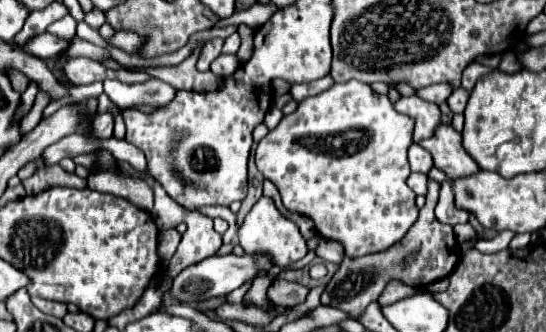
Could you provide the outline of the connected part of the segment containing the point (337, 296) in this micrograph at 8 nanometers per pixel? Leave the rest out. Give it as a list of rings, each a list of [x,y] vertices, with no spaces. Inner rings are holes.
[[[428,180],[428,194],[426,194],[426,204],[420,210],[418,220],[412,224],[408,230],[406,238],[390,246],[388,250],[368,254],[362,258],[344,258],[338,272],[332,276],[328,286],[322,292],[322,304],[334,306],[340,310],[350,312],[352,316],[362,314],[370,302],[376,302],[380,294],[384,292],[386,284],[392,280],[398,280],[406,286],[428,286],[436,282],[438,278],[446,278],[454,266],[458,264],[460,258],[460,246],[456,242],[456,236],[452,232],[452,226],[446,226],[436,220],[434,208],[436,208],[436,186],[440,182]]]

